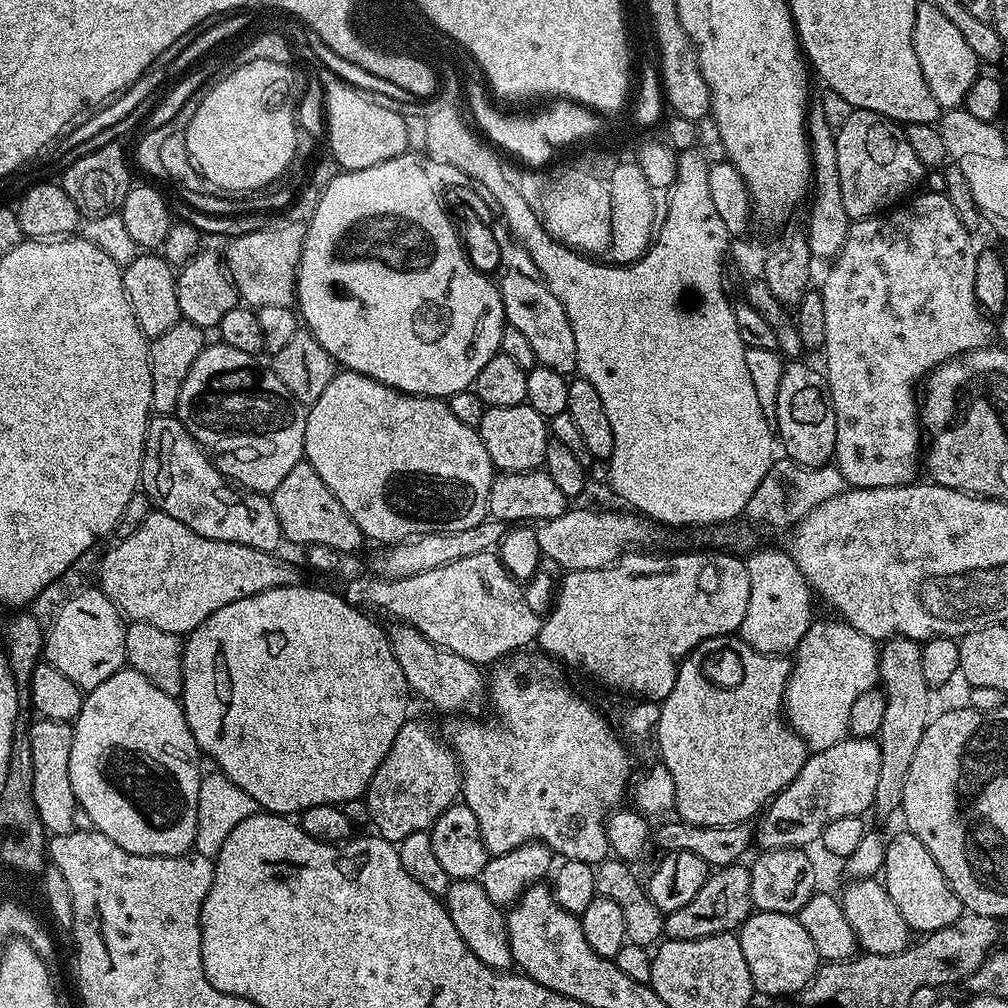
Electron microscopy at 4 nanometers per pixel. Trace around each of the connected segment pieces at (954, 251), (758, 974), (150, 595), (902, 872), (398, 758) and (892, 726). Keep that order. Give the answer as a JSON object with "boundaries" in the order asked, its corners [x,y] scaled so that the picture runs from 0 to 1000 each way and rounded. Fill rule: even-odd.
{"boundaries":[[[[918,189],[917,194],[913,193],[906,193],[900,200],[876,212],[860,214],[857,218],[845,218],[841,223],[839,240],[828,258],[824,259],[822,266],[825,267],[817,274],[817,286],[813,287],[815,304],[819,307],[819,339],[815,346],[817,352],[815,369],[821,377],[827,415],[830,417],[827,461],[834,468],[839,480],[847,484],[889,484],[892,480],[904,480],[910,475],[909,463],[912,465],[915,460],[915,421],[911,416],[911,379],[916,378],[932,361],[938,360],[946,353],[965,349],[968,345],[981,344],[986,337],[985,318],[984,321],[980,318],[983,316],[968,299],[966,292],[966,260],[970,246],[969,243],[964,243],[965,231],[954,220],[954,216],[950,216],[950,208],[946,208],[940,193],[923,189]]],[[[747,904],[732,922],[736,946],[740,949],[740,958],[744,958],[746,979],[751,985],[759,984],[762,988],[786,988],[797,985],[810,967],[814,950],[804,935],[804,927],[796,923],[796,915],[790,909],[781,909],[771,905]]],[[[158,506],[148,508],[133,530],[115,539],[119,540],[111,545],[108,543],[99,557],[99,586],[112,595],[128,616],[149,617],[149,621],[157,621],[157,625],[166,627],[191,627],[208,613],[208,609],[212,609],[212,605],[220,605],[220,601],[228,601],[228,597],[236,597],[236,593],[248,593],[269,583],[288,583],[295,578],[293,562],[285,560],[278,550],[252,546],[236,538],[200,534],[200,530],[192,530],[188,522],[181,522],[177,514],[169,514],[169,510]]],[[[893,823],[886,833],[880,834],[877,842],[877,859],[875,862],[877,882],[887,891],[887,899],[891,899],[891,907],[899,911],[902,922],[909,927],[930,925],[942,915],[946,915],[954,907],[952,892],[938,875],[935,863],[931,863],[931,855],[923,851],[923,843],[911,835],[905,825]]],[[[406,712],[401,715],[399,724],[395,724],[394,730],[391,732],[391,740],[387,740],[387,744],[383,748],[383,752],[379,752],[379,756],[375,760],[375,764],[371,768],[371,772],[367,772],[365,777],[365,785],[363,787],[363,795],[365,794],[365,810],[369,813],[369,817],[372,824],[381,833],[387,833],[390,835],[395,835],[399,831],[403,831],[403,827],[411,827],[412,825],[425,825],[428,822],[429,817],[438,808],[442,805],[445,800],[453,797],[454,791],[457,789],[456,785],[456,758],[452,755],[452,748],[448,745],[447,741],[443,737],[438,736],[420,718],[417,714],[412,714],[412,712]]],[[[886,631],[876,636],[872,644],[872,678],[875,680],[879,708],[875,708],[875,720],[871,727],[871,737],[875,748],[874,767],[871,768],[866,805],[881,810],[894,803],[895,787],[899,780],[904,753],[915,736],[922,712],[919,710],[919,696],[922,681],[915,670],[914,640],[898,631]]]]}

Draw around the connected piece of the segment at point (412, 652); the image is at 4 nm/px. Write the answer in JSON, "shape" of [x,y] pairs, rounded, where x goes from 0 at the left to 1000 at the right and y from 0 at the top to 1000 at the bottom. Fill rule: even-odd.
{"shape":[[[390,618],[384,624],[385,636],[389,642],[391,653],[395,653],[395,661],[399,661],[399,669],[403,673],[406,684],[413,687],[425,698],[430,698],[437,706],[444,708],[460,708],[472,693],[482,687],[482,671],[477,660],[458,653],[458,649],[450,649],[420,631],[417,626],[406,619]]]}

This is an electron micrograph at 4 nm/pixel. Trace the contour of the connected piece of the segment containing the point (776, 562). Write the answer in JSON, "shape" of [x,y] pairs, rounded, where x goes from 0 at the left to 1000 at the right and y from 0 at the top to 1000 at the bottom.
{"shape":[[[775,546],[747,547],[741,553],[741,568],[744,569],[744,598],[737,614],[733,630],[753,647],[766,650],[783,650],[791,645],[801,623],[807,618],[806,585],[792,562]]]}

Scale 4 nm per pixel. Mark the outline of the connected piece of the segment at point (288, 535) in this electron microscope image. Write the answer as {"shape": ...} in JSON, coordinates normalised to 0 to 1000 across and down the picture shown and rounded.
{"shape":[[[304,458],[294,460],[292,466],[288,466],[288,470],[280,474],[280,478],[276,478],[276,482],[268,490],[268,495],[272,510],[276,510],[278,531],[285,539],[287,536],[288,539],[298,542],[327,542],[338,550],[353,548],[363,540],[362,530],[351,518],[351,514],[343,510],[339,498],[335,498],[323,478],[315,474],[315,466],[312,466],[312,462]]]}

